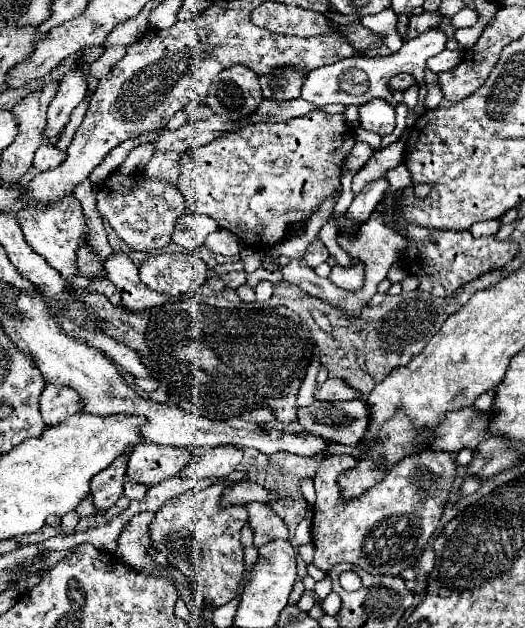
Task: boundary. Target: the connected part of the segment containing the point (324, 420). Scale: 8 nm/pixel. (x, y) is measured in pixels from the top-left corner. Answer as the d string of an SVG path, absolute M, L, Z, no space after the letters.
M363 399L351 401L315 401L299 409L297 421L309 433L327 441L359 447L365 443L371 413Z

